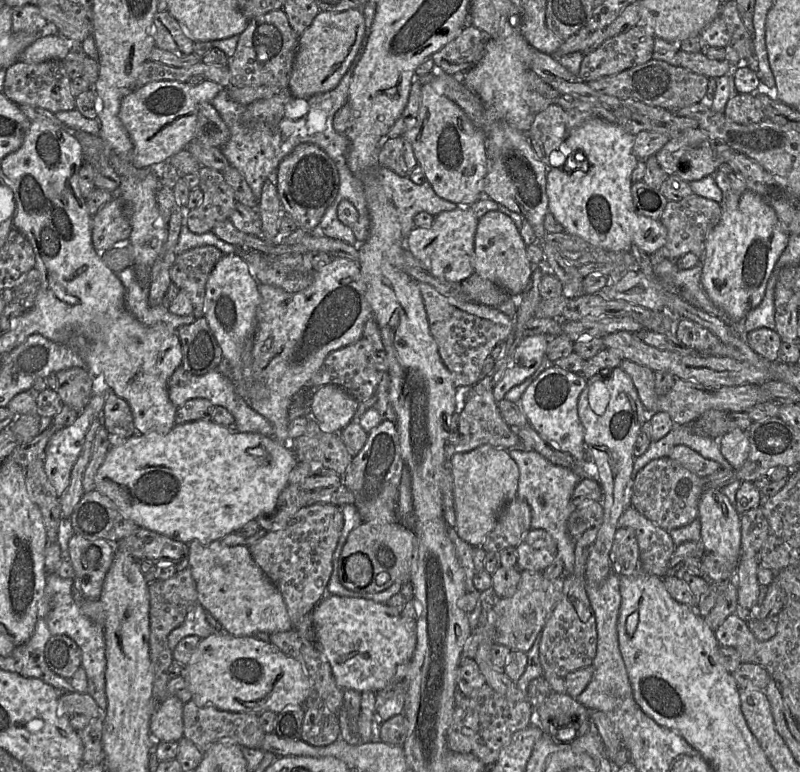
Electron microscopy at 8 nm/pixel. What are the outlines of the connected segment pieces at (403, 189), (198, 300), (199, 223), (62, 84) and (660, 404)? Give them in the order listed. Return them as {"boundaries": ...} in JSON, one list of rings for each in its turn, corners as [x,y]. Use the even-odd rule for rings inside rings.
{"boundaries":[[[[380,165],[368,174],[379,180],[384,193],[394,205],[404,242],[411,230],[416,227],[414,224],[416,214],[427,212],[435,217],[443,211],[451,211],[459,207],[439,197],[428,182],[417,185],[408,177],[400,176]]],[[[211,245],[199,246],[177,255],[171,270],[171,282],[187,292],[193,304],[192,315],[204,316],[207,280],[224,254]]],[[[201,167],[198,175],[203,202],[199,207],[186,212],[184,224],[191,232],[204,234],[211,231],[217,223],[230,218],[236,199],[222,172]]],[[[49,60],[40,63],[17,61],[6,69],[4,95],[18,105],[32,105],[52,113],[76,109],[75,97],[71,93],[71,79],[63,62]]],[[[626,359],[622,360],[619,367],[631,377],[647,412],[666,412],[675,425],[691,425],[709,410],[747,412],[756,404],[768,402],[767,396],[760,385],[713,387],[682,379],[677,379],[667,394],[658,395],[655,391],[655,372],[653,370]]]]}

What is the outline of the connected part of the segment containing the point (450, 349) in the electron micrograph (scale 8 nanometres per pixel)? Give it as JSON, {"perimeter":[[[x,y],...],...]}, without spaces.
{"perimeter":[[[417,282],[417,286],[424,302],[430,332],[437,342],[443,363],[458,390],[470,389],[483,377],[484,363],[493,348],[505,342],[514,331],[514,317],[510,318],[494,307],[445,296],[425,282]]]}

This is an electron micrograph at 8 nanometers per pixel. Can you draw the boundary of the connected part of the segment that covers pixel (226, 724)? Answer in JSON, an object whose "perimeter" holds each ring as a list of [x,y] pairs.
{"perimeter":[[[193,700],[183,705],[183,727],[183,738],[192,741],[203,751],[222,738],[231,738],[240,746],[261,749],[261,744],[266,735],[256,714],[223,711],[210,706],[198,706]]]}

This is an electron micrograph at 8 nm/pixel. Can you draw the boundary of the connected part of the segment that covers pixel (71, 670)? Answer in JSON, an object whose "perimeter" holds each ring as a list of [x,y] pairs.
{"perimeter":[[[52,635],[45,645],[44,657],[52,672],[68,680],[81,667],[81,650],[66,635]]]}

